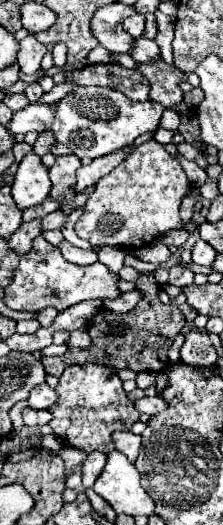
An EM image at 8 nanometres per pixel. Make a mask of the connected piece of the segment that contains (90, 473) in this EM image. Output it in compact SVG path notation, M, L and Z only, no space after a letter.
M92 451L92 453L86 457L84 467L82 467L82 473L84 473L82 483L84 483L86 489L92 487L94 481L98 479L98 475L102 473L102 469L104 469L104 465L106 465L106 459L108 459L106 453L100 453L100 451Z

